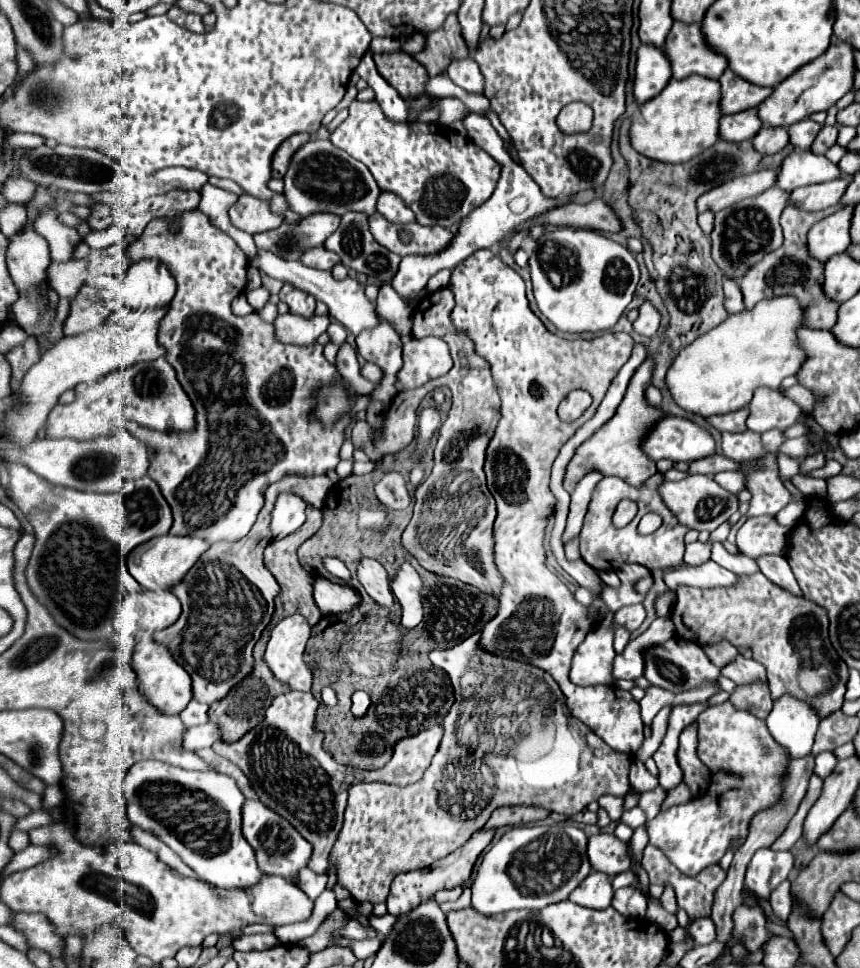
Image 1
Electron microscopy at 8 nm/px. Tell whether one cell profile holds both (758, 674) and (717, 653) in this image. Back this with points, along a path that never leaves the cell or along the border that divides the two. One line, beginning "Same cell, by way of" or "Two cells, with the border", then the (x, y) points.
Two cells, with the border (721, 670), (724, 666), (727, 666), (729, 665), (729, 663), (732, 663), (741, 654)

